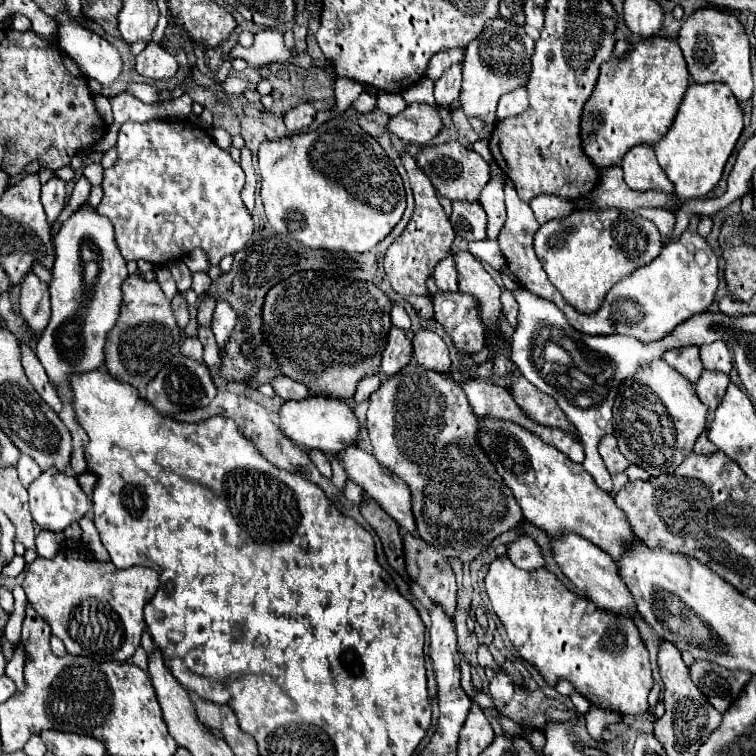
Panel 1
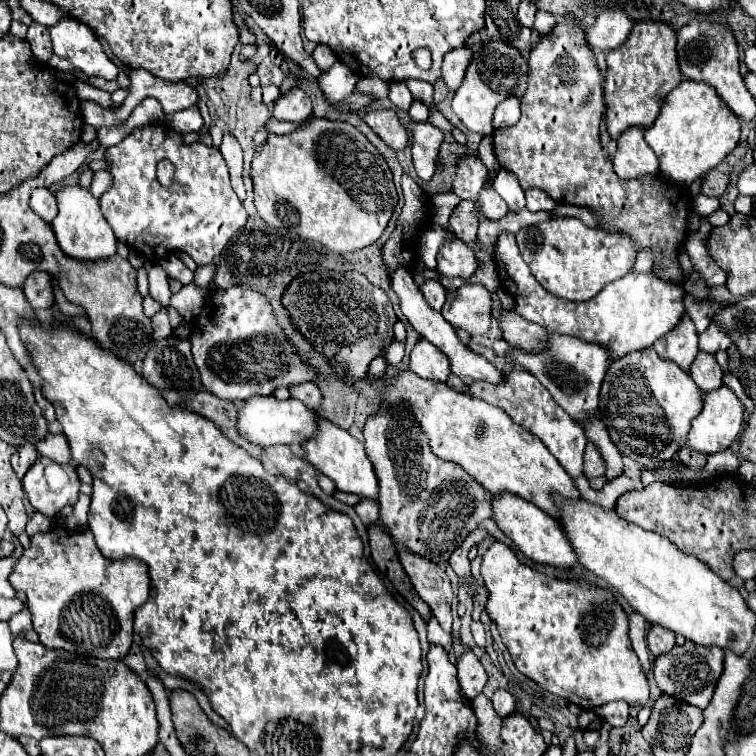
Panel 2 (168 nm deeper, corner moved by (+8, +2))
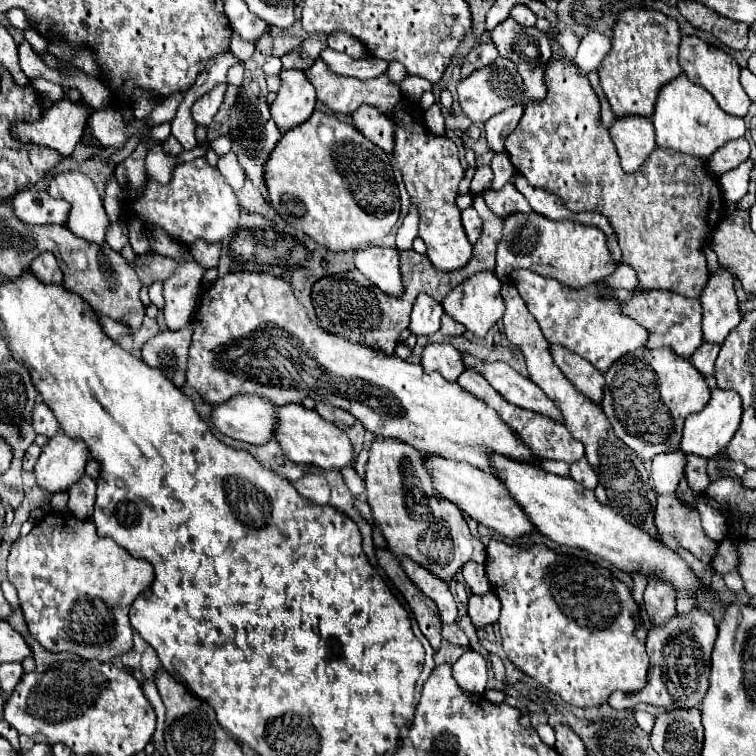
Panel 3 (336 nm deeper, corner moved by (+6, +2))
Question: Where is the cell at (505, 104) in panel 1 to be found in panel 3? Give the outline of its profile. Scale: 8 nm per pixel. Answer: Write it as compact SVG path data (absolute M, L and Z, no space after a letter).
M515 104L515 106L503 110L501 114L495 114L493 118L489 118L485 122L487 142L489 142L489 146L493 150L505 150L503 148L505 136L511 134L511 130L515 130L515 126L521 120L521 116L523 116L523 106L521 104Z

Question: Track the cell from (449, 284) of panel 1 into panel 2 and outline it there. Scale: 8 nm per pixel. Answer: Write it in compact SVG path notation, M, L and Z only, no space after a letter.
M429 280L421 286L421 292L425 296L425 300L429 302L429 306L433 306L433 310L441 310L443 302L445 302L445 290L437 280Z

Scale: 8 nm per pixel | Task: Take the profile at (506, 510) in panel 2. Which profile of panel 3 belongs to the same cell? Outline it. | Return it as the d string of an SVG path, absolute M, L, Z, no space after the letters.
M429 456L427 468L433 474L435 490L439 490L439 494L443 498L455 502L467 516L471 516L479 524L483 524L483 526L487 526L487 528L491 528L491 530L495 530L501 536L507 536L511 540L539 532L537 526L529 520L529 516L523 512L519 502L509 494L507 486L499 478L495 478L493 474L477 470L471 464L451 462L451 460L439 458L439 456Z

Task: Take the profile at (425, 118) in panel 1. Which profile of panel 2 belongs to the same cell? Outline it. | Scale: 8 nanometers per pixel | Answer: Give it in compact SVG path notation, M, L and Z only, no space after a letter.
M371 110L363 116L371 130L393 150L405 150L409 142L409 132L401 124L399 116L393 110Z

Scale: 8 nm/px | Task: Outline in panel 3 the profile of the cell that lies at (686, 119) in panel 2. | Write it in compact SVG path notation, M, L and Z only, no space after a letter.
M685 74L679 80L671 80L669 84L661 88L657 104L655 104L653 124L655 124L655 142L659 148L671 148L671 150L689 154L693 158L701 158L705 162L721 146L745 134L743 118L725 114L719 108L719 104L711 98L711 94L703 90L701 86L689 82Z

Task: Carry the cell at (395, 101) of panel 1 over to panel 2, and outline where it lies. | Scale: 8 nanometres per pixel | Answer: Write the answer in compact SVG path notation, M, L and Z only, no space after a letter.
M414 100L409 109L409 114L413 120L425 122L429 117L429 109L422 102Z

